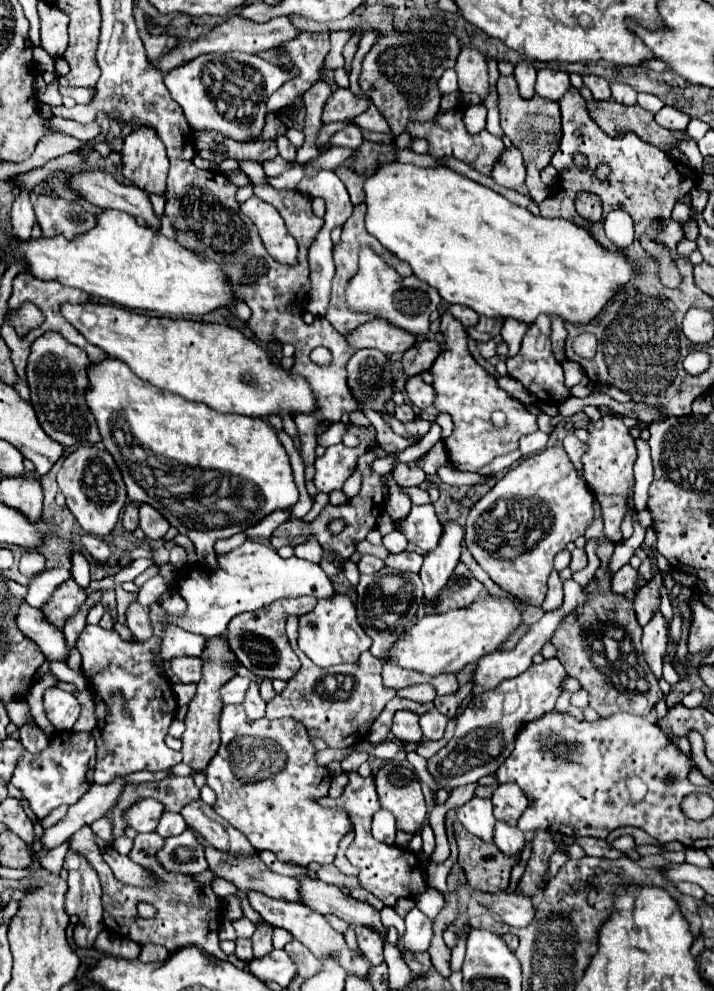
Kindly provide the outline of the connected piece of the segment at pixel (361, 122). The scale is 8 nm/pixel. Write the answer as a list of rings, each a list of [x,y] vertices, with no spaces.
[[[374,104],[370,105],[362,115],[358,115],[358,117],[354,119],[354,123],[356,123],[358,127],[366,129],[366,131],[390,133],[386,119],[384,119]]]

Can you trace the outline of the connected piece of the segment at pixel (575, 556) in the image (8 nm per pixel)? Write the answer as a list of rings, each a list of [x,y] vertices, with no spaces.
[[[574,549],[572,551],[572,563],[570,563],[572,573],[576,573],[576,571],[580,571],[584,567],[586,567],[586,553],[584,553],[584,549]]]

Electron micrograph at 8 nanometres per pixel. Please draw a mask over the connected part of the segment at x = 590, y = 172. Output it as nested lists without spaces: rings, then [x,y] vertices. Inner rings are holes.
[[[570,87],[570,91],[566,91],[566,97],[562,97],[562,101],[558,101],[558,103],[562,109],[562,139],[560,139],[558,151],[550,159],[552,167],[558,171],[558,183],[554,185],[552,193],[538,205],[540,215],[570,219],[578,225],[586,225],[592,231],[592,235],[598,241],[602,241],[604,247],[610,247],[608,237],[604,233],[604,223],[602,221],[590,223],[590,221],[582,219],[574,209],[576,193],[580,189],[586,189],[602,199],[604,215],[608,215],[612,209],[628,211],[630,217],[634,219],[634,225],[636,225],[636,237],[642,233],[648,233],[656,241],[662,241],[674,253],[678,243],[684,239],[684,229],[682,229],[682,223],[676,223],[670,219],[670,213],[672,213],[672,207],[676,205],[678,197],[682,197],[684,193],[690,193],[696,187],[698,173],[692,171],[690,167],[686,167],[684,163],[680,163],[678,159],[662,153],[658,147],[652,147],[652,145],[640,141],[634,133],[626,133],[620,139],[608,137],[598,125],[594,125],[594,121],[590,121],[586,103],[580,97],[578,89]],[[574,151],[582,151],[588,155],[588,161],[590,161],[588,169],[580,171],[572,163]],[[598,165],[610,167],[610,173],[604,181],[598,181],[598,177],[596,177]],[[654,221],[664,223],[664,229],[656,231],[652,227]]]

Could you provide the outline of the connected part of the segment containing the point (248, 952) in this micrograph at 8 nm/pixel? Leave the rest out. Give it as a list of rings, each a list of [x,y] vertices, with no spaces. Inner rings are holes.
[[[236,939],[236,951],[234,955],[244,961],[244,963],[250,963],[252,961],[252,941],[250,939]]]

